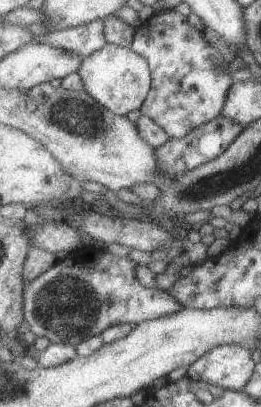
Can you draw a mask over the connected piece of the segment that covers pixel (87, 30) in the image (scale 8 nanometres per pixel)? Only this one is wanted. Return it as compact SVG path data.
M106 19L67 29L55 29L45 36L47 44L87 59L108 44Z

